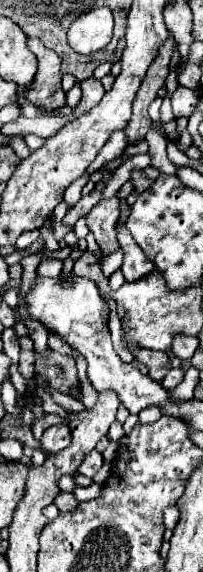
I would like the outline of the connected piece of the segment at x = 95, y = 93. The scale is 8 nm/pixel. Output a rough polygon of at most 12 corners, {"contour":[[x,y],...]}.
{"contour":[[95,77],[81,81],[83,97],[75,109],[63,107],[53,115],[77,115],[91,111],[105,95]]}

